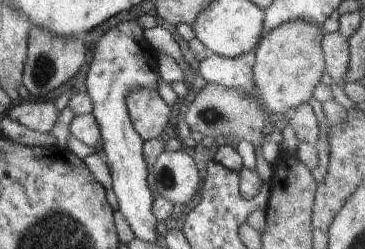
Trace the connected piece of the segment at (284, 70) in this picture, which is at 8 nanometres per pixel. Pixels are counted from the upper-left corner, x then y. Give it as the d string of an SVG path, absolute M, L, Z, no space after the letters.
M290 20L263 34L255 50L254 85L257 100L271 117L287 114L301 104L308 103L314 88L325 73L325 56L321 47L322 25L310 20Z

